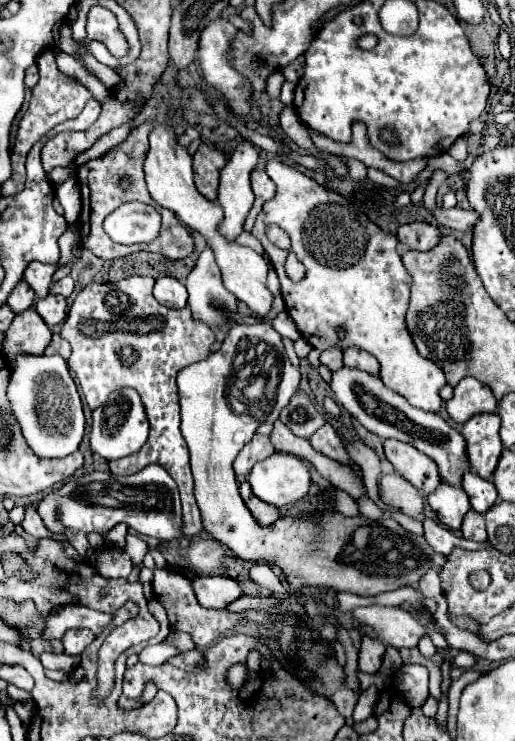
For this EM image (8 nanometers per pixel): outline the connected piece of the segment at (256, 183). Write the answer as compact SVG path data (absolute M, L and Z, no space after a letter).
M262 169L252 171L250 181L252 181L252 191L254 191L254 195L256 195L256 201L254 201L254 207L252 207L250 213L248 213L246 223L244 223L244 231L247 232L251 232L253 229L256 217L258 217L258 213L262 211L262 205L264 205L268 199L272 199L272 197L274 197L274 191L276 191L272 179L270 179Z

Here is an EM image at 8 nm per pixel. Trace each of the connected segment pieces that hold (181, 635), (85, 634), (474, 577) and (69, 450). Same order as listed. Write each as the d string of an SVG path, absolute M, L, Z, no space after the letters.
M176 629L168 635L168 639L164 639L164 643L172 643L172 647L176 647L180 653L188 653L188 651L192 651L196 647L188 633L176 631Z
M68 629L62 637L62 643L64 643L64 653L66 655L80 655L82 649L86 645L90 645L94 641L92 637L92 631L88 629Z
M474 571L474 573L470 575L470 583L472 583L474 589L484 591L484 589L490 585L490 582L490 575L486 571Z
M18 355L8 377L8 401L16 421L20 423L24 441L38 457L66 457L78 451L86 419L74 379L60 355Z

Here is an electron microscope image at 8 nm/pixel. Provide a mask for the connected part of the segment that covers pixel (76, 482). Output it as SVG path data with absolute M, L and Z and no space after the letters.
M148 465L130 477L116 477L108 471L70 477L64 485L46 493L46 497L38 503L38 515L50 531L66 535L78 551L88 551L90 547L86 533L106 533L118 523L126 523L134 531L158 541L184 537L178 487L160 465Z

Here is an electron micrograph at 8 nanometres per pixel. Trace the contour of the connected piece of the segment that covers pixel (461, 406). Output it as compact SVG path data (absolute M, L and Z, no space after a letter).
M464 377L454 387L454 397L446 403L446 411L456 423L466 423L476 413L496 411L496 405L498 401L488 385L480 383L478 379Z

